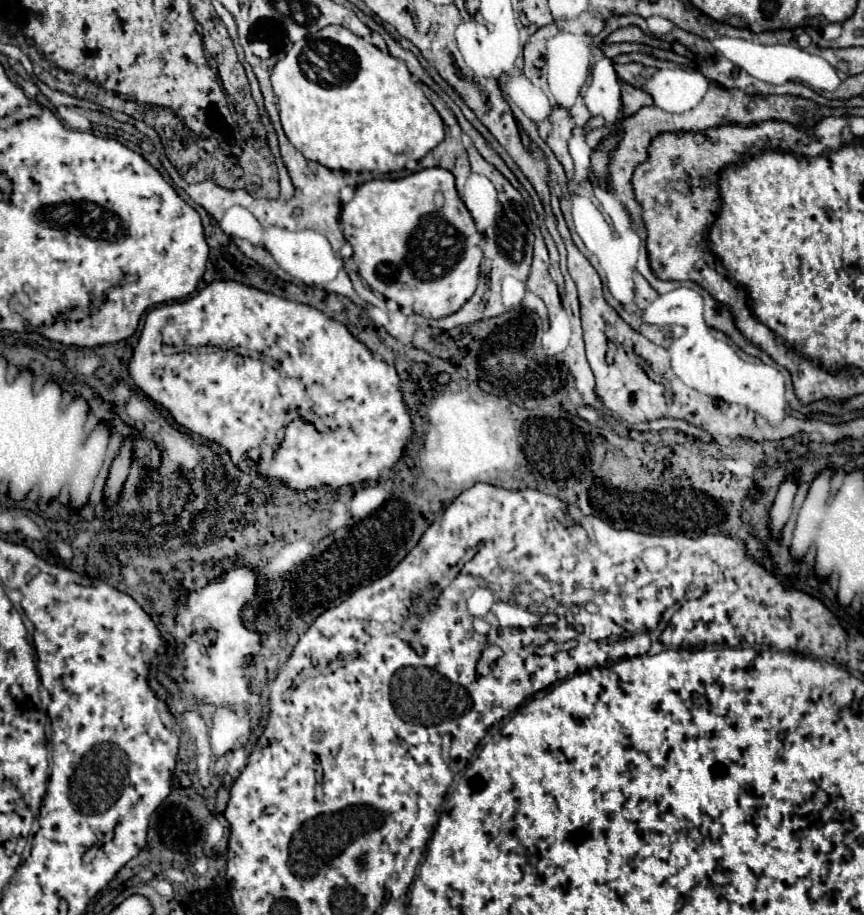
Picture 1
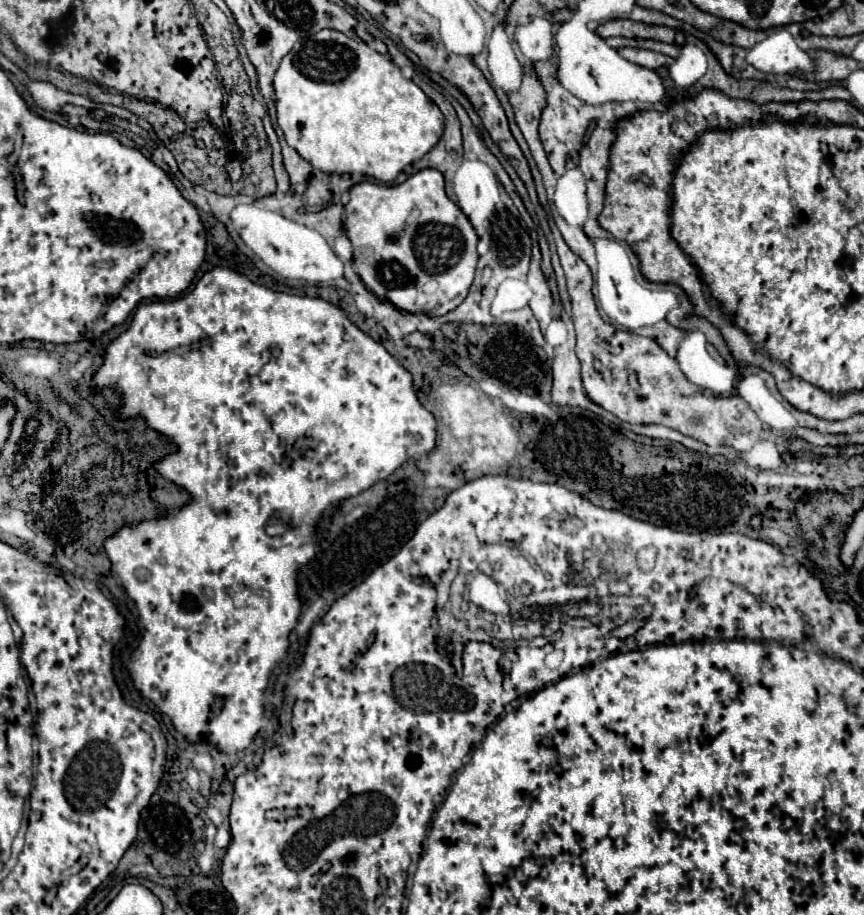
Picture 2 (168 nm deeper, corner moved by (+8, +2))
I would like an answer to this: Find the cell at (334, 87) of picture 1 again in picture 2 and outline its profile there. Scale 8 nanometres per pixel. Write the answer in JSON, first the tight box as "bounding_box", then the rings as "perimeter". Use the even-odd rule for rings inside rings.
{"bounding_box":[274,29,444,183],"perimeter":[[[322,29],[294,45],[276,71],[274,91],[278,125],[284,131],[286,143],[324,173],[362,173],[390,183],[406,165],[424,157],[440,141],[440,133],[444,133],[444,115],[438,105],[418,85],[404,79],[390,57],[334,29]]]}

